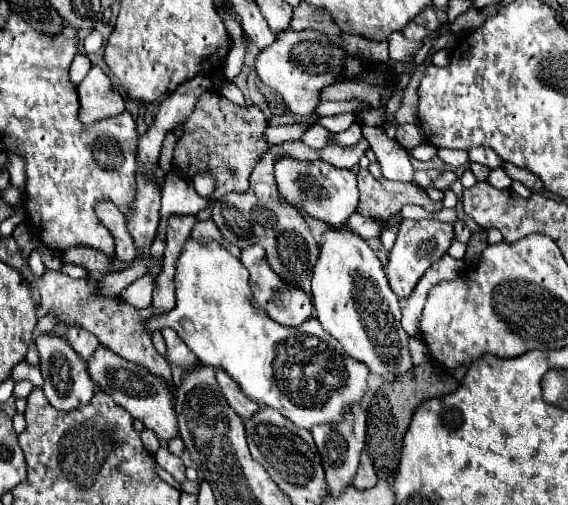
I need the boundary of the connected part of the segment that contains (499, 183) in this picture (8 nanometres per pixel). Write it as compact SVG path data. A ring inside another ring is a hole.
M502 167L492 169L486 181L488 181L492 187L496 187L496 189L508 189L508 187L510 187L510 183L512 183L512 179L504 173L504 169L502 169Z

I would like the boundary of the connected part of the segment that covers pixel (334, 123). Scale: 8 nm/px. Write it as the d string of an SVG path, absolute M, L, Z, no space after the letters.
M341 113L334 116L320 117L315 123L307 123L309 127L314 124L321 125L327 128L330 132L339 133L350 127L352 123L359 122L360 119L353 113Z

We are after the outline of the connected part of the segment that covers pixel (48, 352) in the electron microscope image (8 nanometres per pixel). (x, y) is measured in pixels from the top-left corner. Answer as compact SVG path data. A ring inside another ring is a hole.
M40 333L34 339L38 353L40 353L40 371L44 377L44 395L48 403L58 411L72 411L80 405L90 403L94 395L94 383L90 381L90 373L86 367L86 361L72 349L70 341L66 337L60 337L56 333Z

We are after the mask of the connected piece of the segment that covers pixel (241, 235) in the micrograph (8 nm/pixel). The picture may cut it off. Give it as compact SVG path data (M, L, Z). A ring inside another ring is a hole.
M364 137L352 145L352 147L324 147L316 150L308 145L304 145L302 141L286 141L280 145L270 145L264 153L262 159L256 161L254 171L250 175L250 187L244 193L228 193L222 199L216 201L214 205L214 213L216 213L216 225L222 231L224 239L230 241L232 245L244 249L250 245L262 245L266 249L268 255L268 263L274 269L274 273L284 279L286 283L302 289L308 299L312 299L312 291L310 291L310 279L312 279L312 271L314 265L318 261L318 243L310 233L310 227L306 223L306 219L298 213L298 209L282 203L278 199L278 191L274 187L274 159L276 155L287 153L297 159L305 161L330 161L336 167L354 167L358 165L358 159L365 154L370 147L368 141Z

